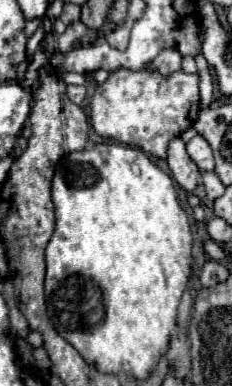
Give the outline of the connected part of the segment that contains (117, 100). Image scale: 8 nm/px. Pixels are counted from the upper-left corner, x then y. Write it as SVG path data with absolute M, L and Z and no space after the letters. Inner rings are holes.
M150 65L140 71L118 69L98 85L92 97L90 121L94 131L104 139L114 139L142 149L148 155L166 159L168 143L184 129L192 127L200 113L200 77L198 73L174 71L170 77L160 75Z

